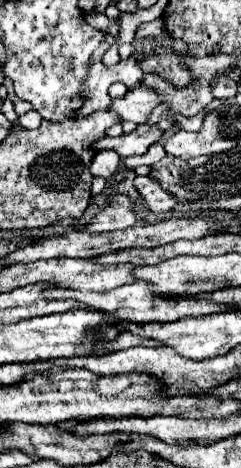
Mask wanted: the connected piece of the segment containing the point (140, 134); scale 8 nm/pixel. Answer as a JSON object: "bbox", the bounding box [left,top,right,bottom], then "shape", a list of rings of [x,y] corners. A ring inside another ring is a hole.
{"bbox":[92,123,162,159],"shape":[[[142,123],[136,127],[134,133],[120,135],[120,137],[106,137],[106,139],[92,143],[92,151],[96,153],[96,151],[112,149],[122,159],[130,157],[130,155],[144,155],[148,151],[148,147],[160,139],[160,135],[162,135],[162,131],[158,127],[148,127],[146,123]]]}

